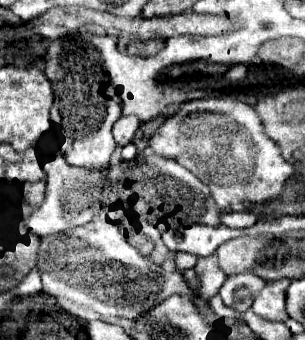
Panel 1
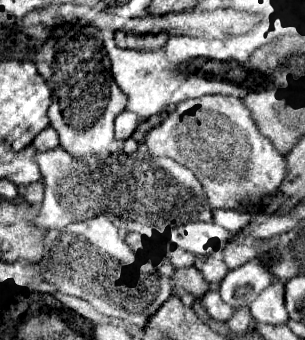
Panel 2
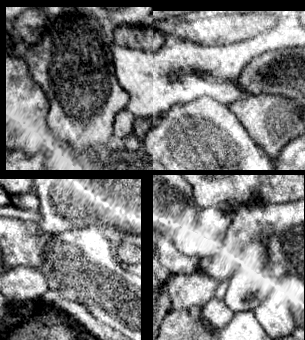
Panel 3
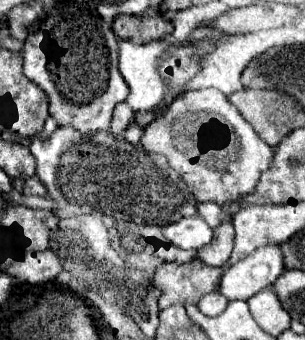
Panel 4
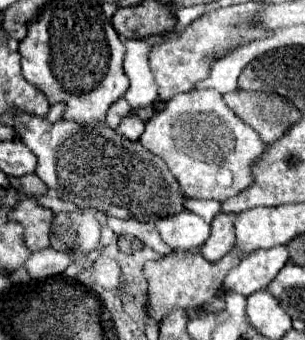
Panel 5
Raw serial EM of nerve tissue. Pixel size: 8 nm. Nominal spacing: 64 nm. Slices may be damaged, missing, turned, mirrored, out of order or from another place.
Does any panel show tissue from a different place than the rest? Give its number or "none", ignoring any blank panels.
none

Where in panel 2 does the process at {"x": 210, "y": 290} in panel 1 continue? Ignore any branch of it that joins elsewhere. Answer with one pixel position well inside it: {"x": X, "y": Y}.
{"x": 212, "y": 267}

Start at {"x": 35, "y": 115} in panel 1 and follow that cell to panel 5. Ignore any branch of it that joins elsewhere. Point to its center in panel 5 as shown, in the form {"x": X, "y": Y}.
{"x": 0, "y": 85}

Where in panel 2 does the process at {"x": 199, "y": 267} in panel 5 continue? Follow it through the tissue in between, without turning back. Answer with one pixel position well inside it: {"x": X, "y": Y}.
{"x": 187, "y": 281}

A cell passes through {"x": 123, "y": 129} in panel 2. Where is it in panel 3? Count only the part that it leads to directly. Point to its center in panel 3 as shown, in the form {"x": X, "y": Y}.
{"x": 125, "y": 120}

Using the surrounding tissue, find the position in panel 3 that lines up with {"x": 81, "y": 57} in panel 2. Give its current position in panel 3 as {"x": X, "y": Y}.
{"x": 81, "y": 60}

